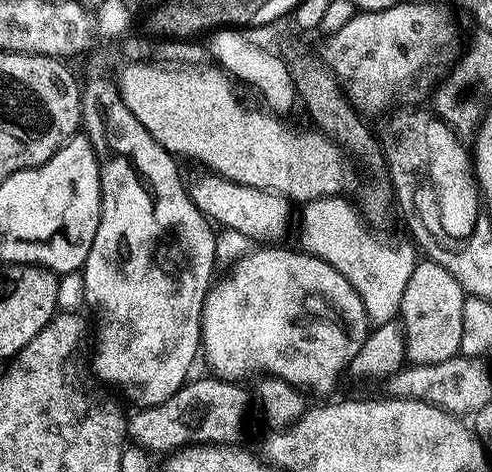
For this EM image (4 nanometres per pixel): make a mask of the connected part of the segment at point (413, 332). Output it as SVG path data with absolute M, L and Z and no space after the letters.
M432 261L418 262L407 281L407 289L403 289L403 301L401 302L401 314L399 322L401 330L405 333L405 357L410 364L439 365L443 361L453 359L461 350L463 341L463 305L467 296L464 289L443 269L443 265Z

